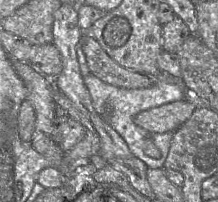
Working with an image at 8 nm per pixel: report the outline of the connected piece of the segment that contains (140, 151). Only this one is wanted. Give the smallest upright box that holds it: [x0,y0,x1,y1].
[77,44,187,169]

